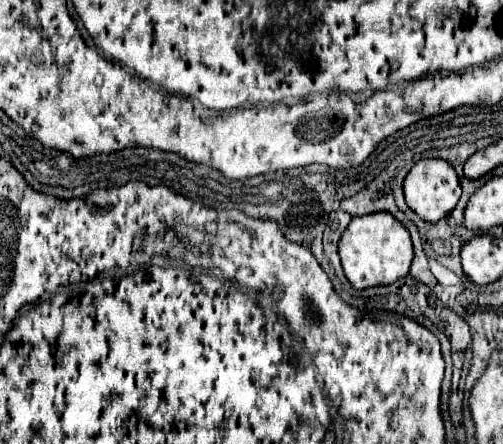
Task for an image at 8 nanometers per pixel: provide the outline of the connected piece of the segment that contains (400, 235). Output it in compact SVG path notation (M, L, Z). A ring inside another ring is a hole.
M374 212L368 216L354 218L344 230L344 236L340 238L338 254L342 260L344 274L354 286L354 290L394 284L396 280L408 276L414 258L408 230L388 212Z

